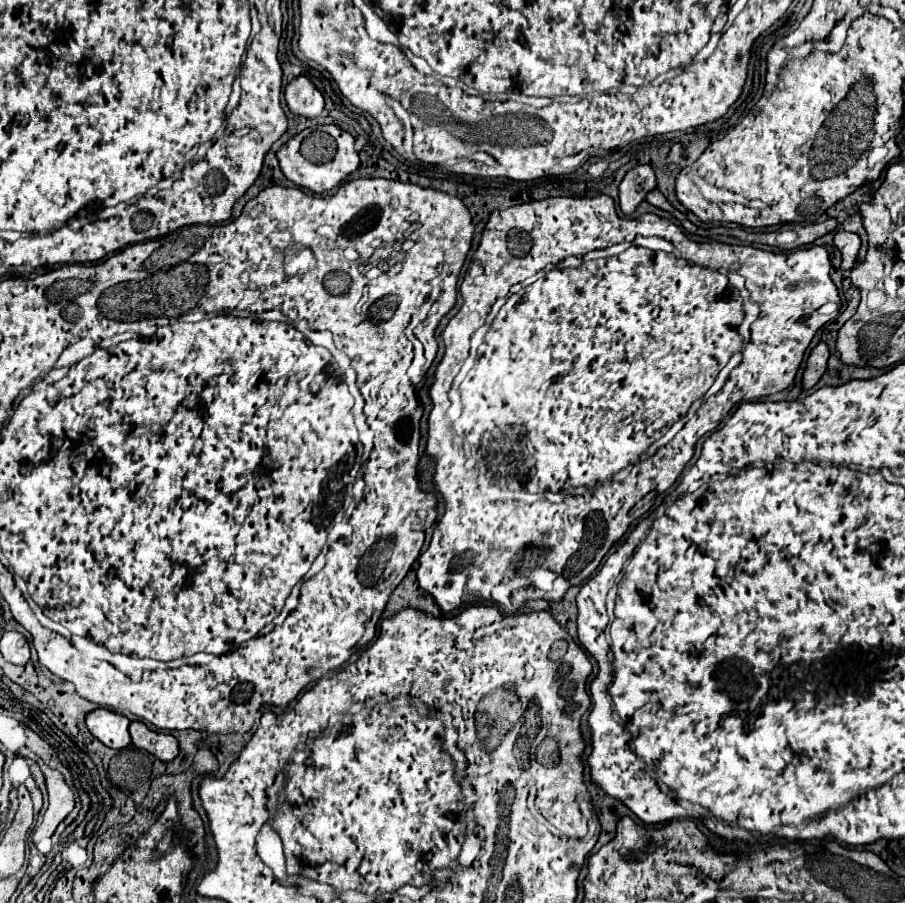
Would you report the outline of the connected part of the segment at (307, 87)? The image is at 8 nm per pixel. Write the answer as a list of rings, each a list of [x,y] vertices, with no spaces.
[[[297,76],[285,88],[285,102],[293,114],[305,118],[317,118],[325,112],[323,94],[315,88],[315,84],[305,76]]]

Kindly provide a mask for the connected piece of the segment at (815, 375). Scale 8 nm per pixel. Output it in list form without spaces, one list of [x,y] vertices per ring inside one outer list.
[[[819,342],[811,354],[809,354],[809,360],[807,360],[807,370],[803,374],[803,388],[809,390],[813,388],[821,376],[825,374],[827,370],[827,360],[829,360],[829,346],[825,342]]]

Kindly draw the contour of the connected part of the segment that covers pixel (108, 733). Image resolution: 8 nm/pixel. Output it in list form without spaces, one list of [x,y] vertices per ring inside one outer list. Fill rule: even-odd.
[[[97,708],[85,716],[85,724],[89,732],[101,740],[105,746],[113,750],[123,750],[129,746],[129,720],[113,710],[107,708]]]

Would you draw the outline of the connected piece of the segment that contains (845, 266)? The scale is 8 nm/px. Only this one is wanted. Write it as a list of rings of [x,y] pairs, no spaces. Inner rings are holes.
[[[839,230],[835,234],[835,246],[841,250],[843,254],[843,262],[841,262],[841,270],[853,270],[859,258],[859,250],[861,250],[861,238],[853,232],[845,232]]]

